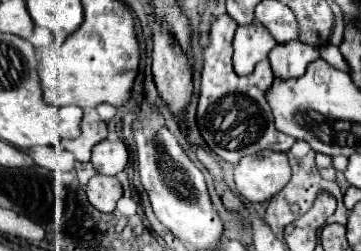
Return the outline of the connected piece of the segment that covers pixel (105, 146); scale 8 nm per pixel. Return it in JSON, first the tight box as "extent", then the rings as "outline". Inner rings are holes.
{"extent":[91,140,129,176],"outline":[[[103,140],[93,148],[91,162],[99,174],[115,176],[129,162],[129,152],[123,140]]]}

